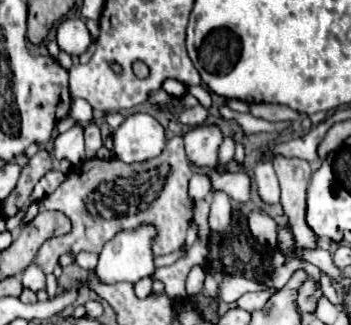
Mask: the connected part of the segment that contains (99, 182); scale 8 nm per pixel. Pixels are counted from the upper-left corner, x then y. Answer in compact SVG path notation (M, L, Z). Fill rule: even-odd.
M181 137L169 139L159 157L143 163L119 163L119 159L87 159L69 171L67 179L43 199L45 209L63 211L71 219L73 227L65 235L47 239L41 245L35 263L45 273L51 273L63 253L99 253L103 245L119 231L133 231L141 225L153 225L157 229L155 257L177 251L185 243L187 229L193 221L193 199L187 193L191 175L193 171L185 157Z

